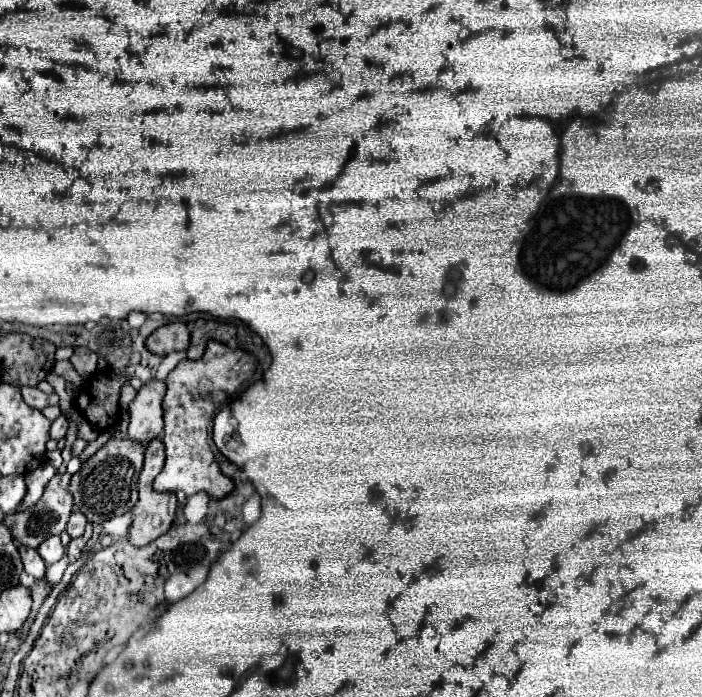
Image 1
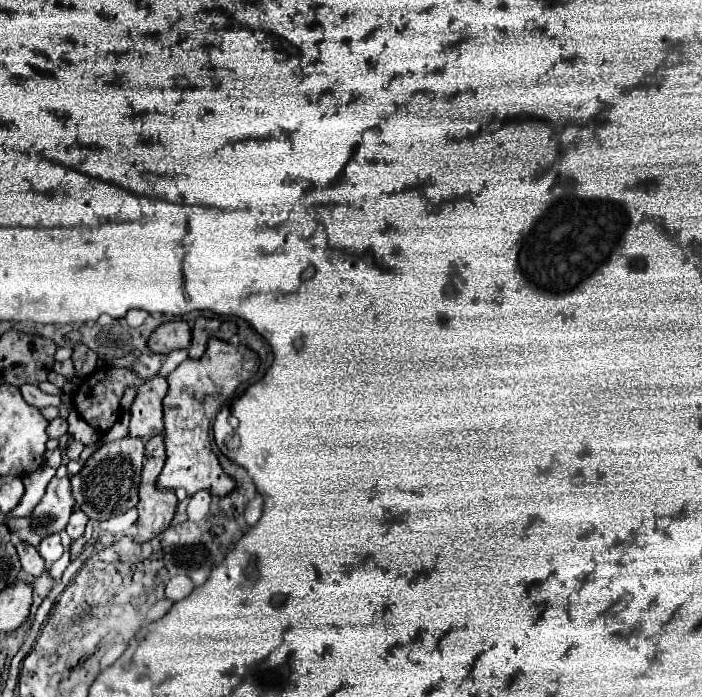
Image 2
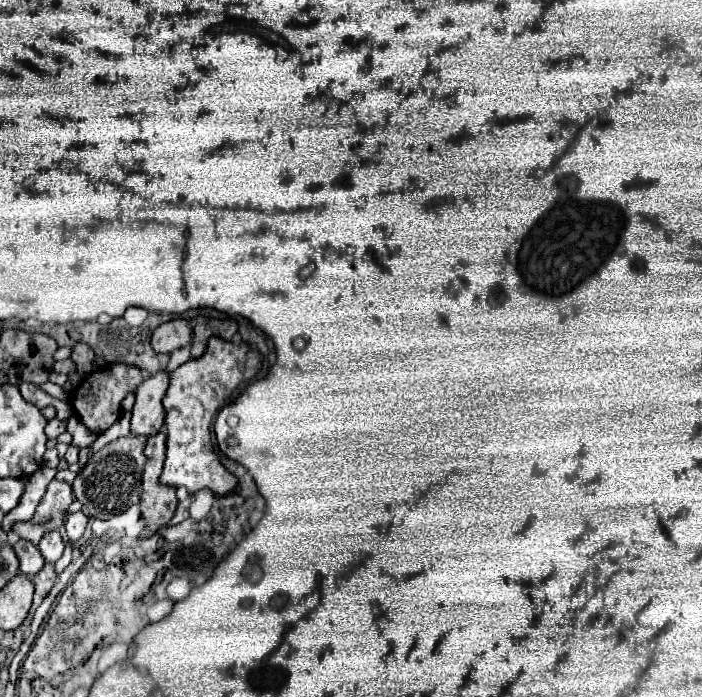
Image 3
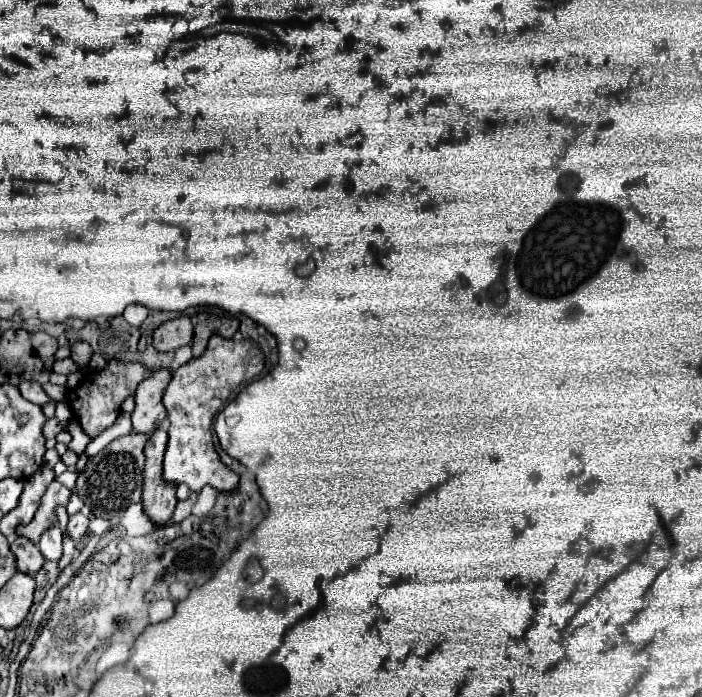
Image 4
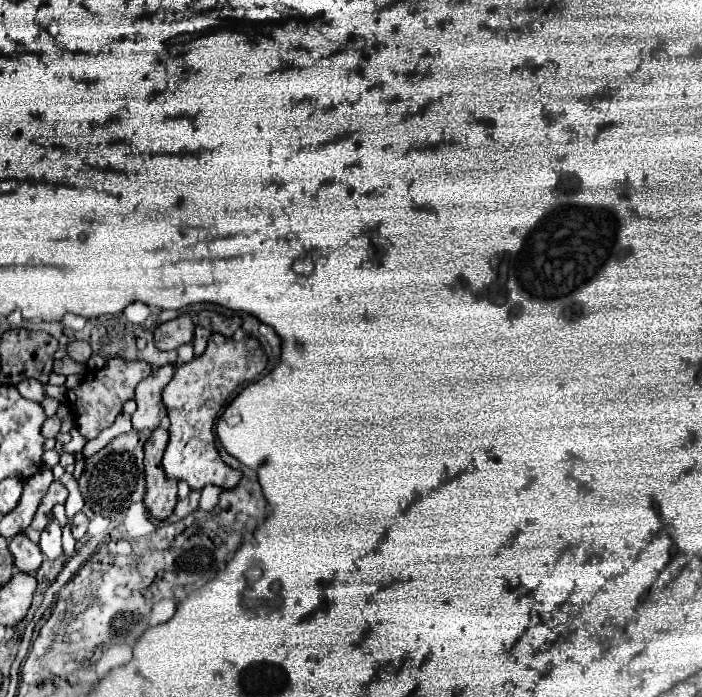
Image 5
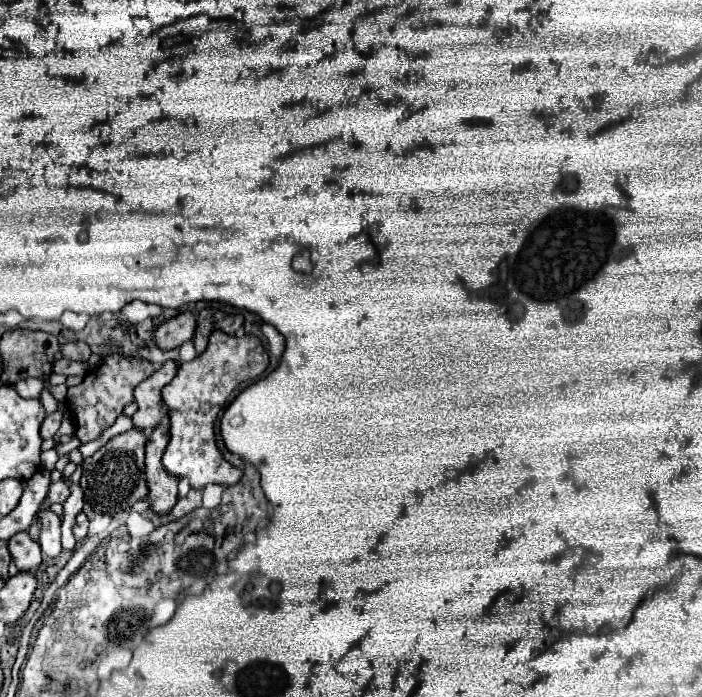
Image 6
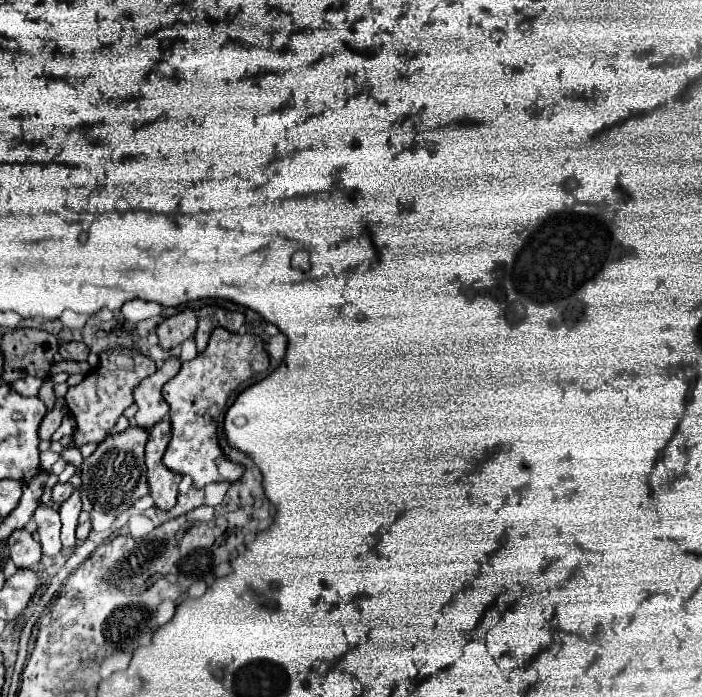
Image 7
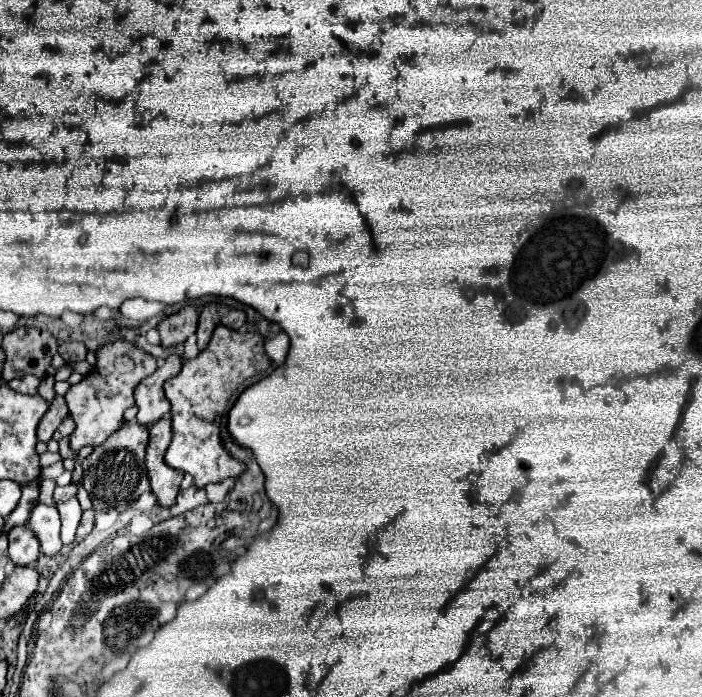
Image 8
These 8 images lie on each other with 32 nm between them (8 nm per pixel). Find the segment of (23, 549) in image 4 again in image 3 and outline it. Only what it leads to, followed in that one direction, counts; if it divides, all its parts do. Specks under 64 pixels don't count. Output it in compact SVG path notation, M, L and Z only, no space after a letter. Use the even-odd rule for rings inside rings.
M18 540L14 546L14 552L20 560L20 572L26 576L38 574L44 566L44 558L40 556L40 550L34 544L28 544L28 540Z

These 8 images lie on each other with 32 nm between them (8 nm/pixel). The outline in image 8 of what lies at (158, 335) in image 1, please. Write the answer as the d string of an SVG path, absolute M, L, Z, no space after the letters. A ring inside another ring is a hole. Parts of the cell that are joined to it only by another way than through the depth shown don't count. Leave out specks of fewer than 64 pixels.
M184 306L180 312L168 316L158 324L162 336L162 346L174 346L184 342L198 328L198 310L194 306Z

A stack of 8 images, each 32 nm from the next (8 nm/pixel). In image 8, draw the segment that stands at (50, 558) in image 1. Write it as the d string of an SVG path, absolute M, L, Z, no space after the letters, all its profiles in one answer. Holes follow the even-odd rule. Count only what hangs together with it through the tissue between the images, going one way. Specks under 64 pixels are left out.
M44 502L34 504L30 518L28 518L28 526L40 540L40 548L44 554L54 556L60 552L60 548L62 548L60 516L58 516L56 506L46 506Z

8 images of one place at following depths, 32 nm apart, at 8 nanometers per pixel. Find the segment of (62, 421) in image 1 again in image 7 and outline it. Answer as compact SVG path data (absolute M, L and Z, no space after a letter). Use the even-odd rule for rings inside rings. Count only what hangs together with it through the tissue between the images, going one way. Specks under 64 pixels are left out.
M56 398L54 408L44 416L44 420L40 424L40 430L38 430L40 440L50 440L52 434L54 434L54 430L60 426L60 422L62 422L62 418L66 414L68 414L68 406L66 406L64 398Z

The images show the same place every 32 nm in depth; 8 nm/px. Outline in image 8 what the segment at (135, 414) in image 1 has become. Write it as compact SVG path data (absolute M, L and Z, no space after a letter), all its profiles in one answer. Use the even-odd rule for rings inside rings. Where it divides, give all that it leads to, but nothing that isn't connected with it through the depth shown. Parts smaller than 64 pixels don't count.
M172 354L166 358L162 368L158 368L154 374L144 378L144 382L140 382L140 386L134 392L136 406L138 406L136 420L140 424L154 424L160 418L164 418L166 414L170 414L170 404L168 404L168 398L164 396L162 386L168 378L172 378L180 372L182 364L184 364L182 356Z

